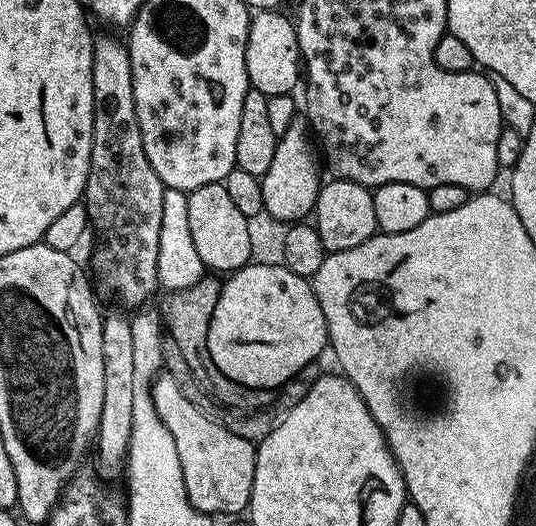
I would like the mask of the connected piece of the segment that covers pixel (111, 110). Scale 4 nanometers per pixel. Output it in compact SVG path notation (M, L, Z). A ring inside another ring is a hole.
M95 38L93 48L93 144L89 160L87 186L83 198L87 207L90 229L95 230L99 243L91 258L90 269L103 274L103 282L130 308L139 308L160 289L157 276L157 248L161 240L161 204L163 182L153 172L153 164L145 156L145 144L141 140L141 124L137 120L137 104L133 100L133 68L127 51L127 43L120 38Z

